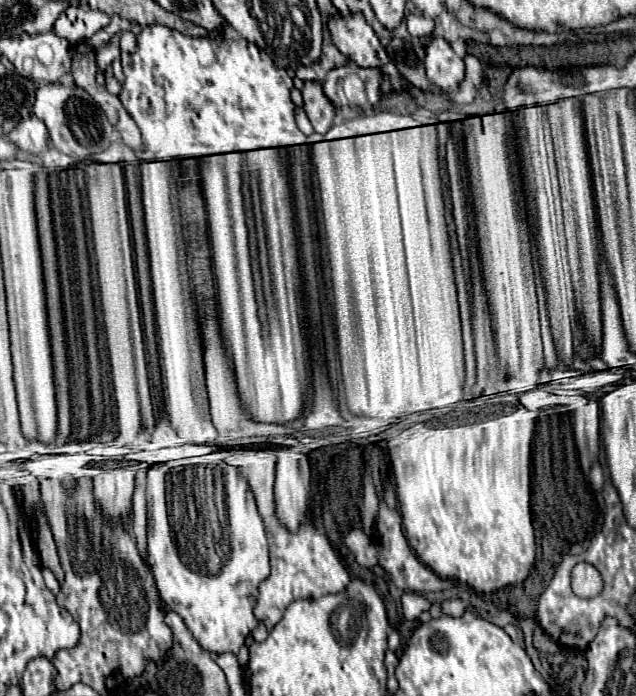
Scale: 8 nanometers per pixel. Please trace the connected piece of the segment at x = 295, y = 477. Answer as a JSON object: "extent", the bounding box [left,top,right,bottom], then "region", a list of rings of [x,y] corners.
{"extent":[274,448,310,532],"region":[[[278,448],[275,451],[276,471],[274,483],[274,506],[278,521],[286,520],[286,528],[296,532],[307,513],[308,493],[310,490],[310,462],[302,452],[294,452],[292,448]]]}

